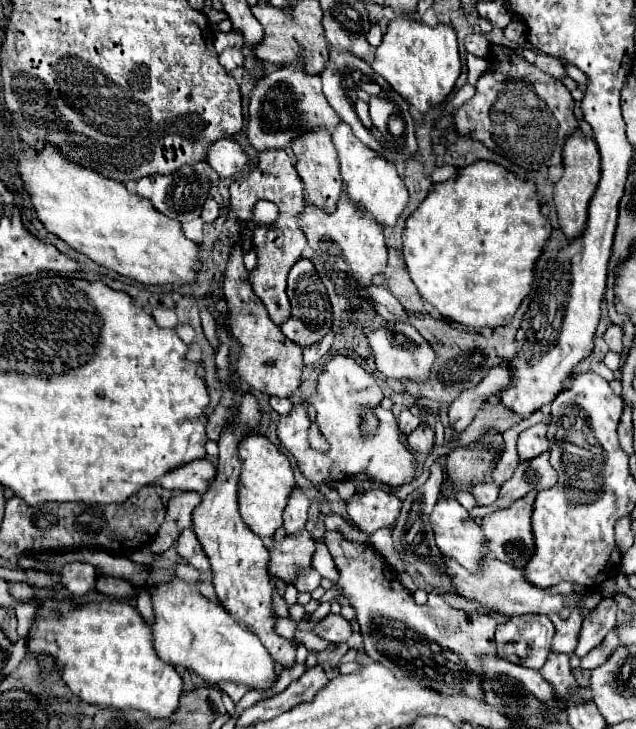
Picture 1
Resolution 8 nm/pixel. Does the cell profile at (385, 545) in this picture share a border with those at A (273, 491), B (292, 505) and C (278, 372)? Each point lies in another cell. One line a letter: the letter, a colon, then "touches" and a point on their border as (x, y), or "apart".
A: apart
B: apart
C: apart

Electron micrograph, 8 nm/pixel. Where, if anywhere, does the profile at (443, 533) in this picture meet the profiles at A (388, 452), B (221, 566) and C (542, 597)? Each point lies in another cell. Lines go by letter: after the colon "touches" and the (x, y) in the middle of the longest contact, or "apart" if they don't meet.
A: apart
B: apart
C: touches (462, 565)

